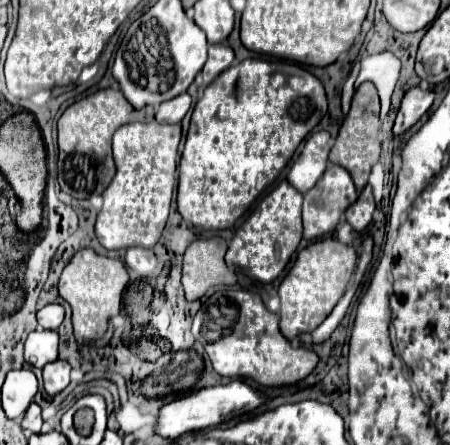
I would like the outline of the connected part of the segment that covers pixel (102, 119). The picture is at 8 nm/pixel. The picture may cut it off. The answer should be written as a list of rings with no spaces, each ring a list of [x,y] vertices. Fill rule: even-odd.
[[[105,88],[97,90],[95,94],[73,102],[59,118],[59,186],[63,192],[71,194],[73,198],[89,198],[91,194],[103,194],[103,190],[111,184],[115,176],[115,162],[111,154],[111,136],[113,132],[127,124],[127,122],[147,122],[145,110],[135,110],[121,94],[121,90]]]

